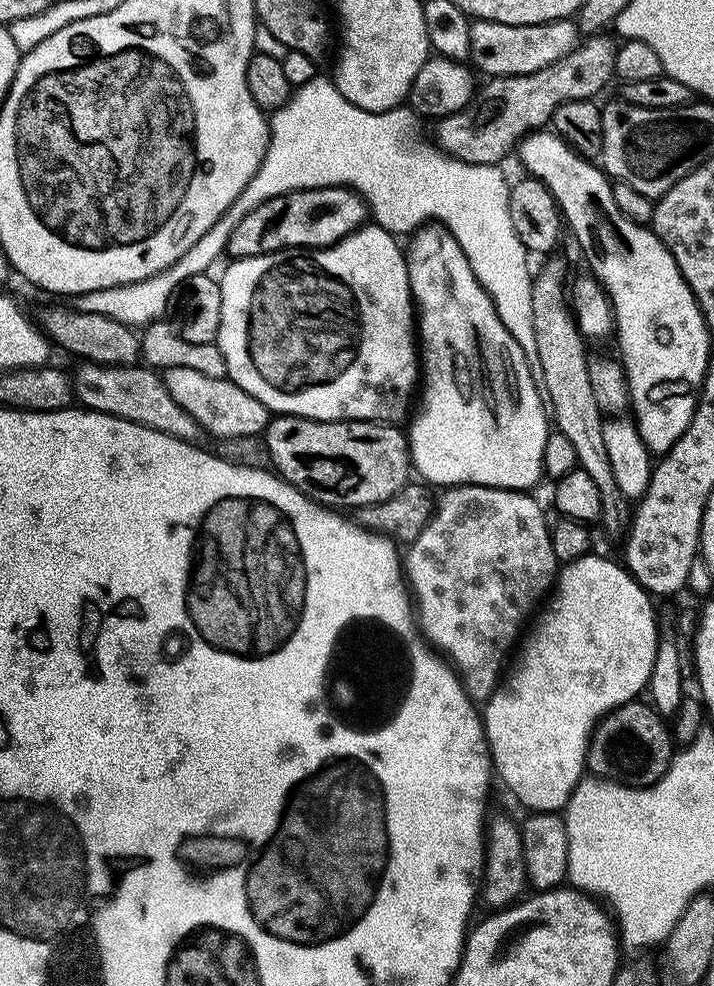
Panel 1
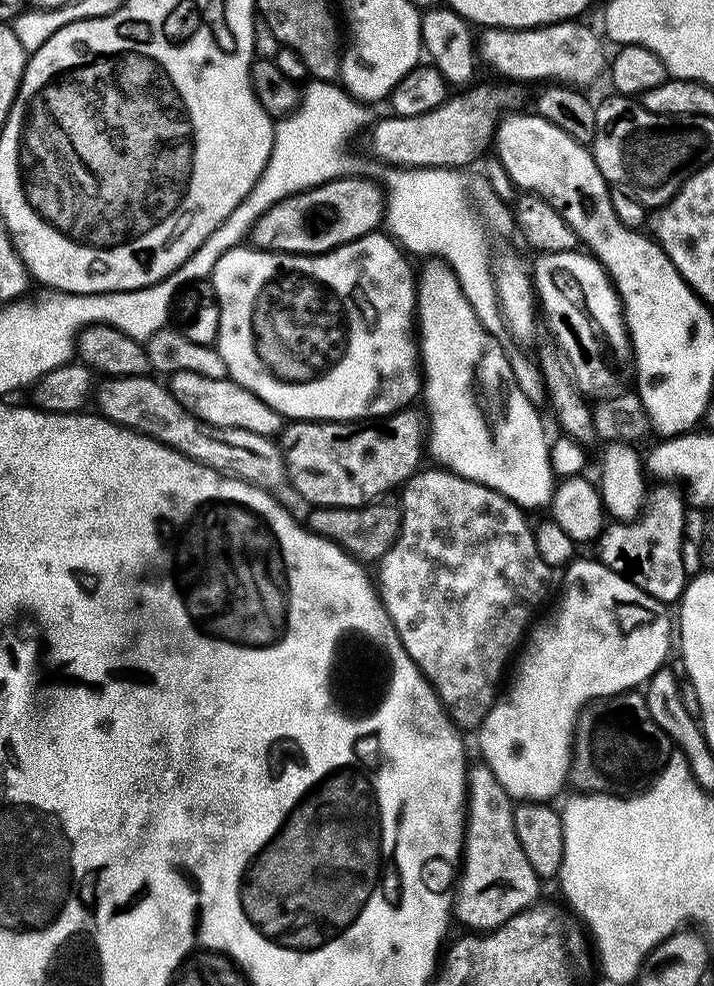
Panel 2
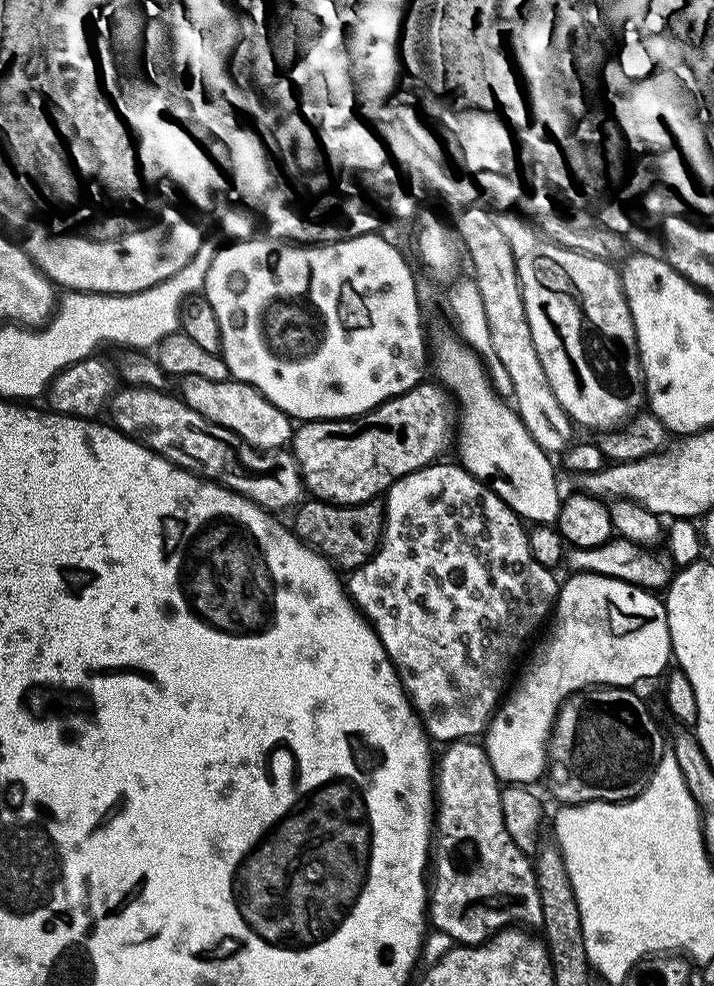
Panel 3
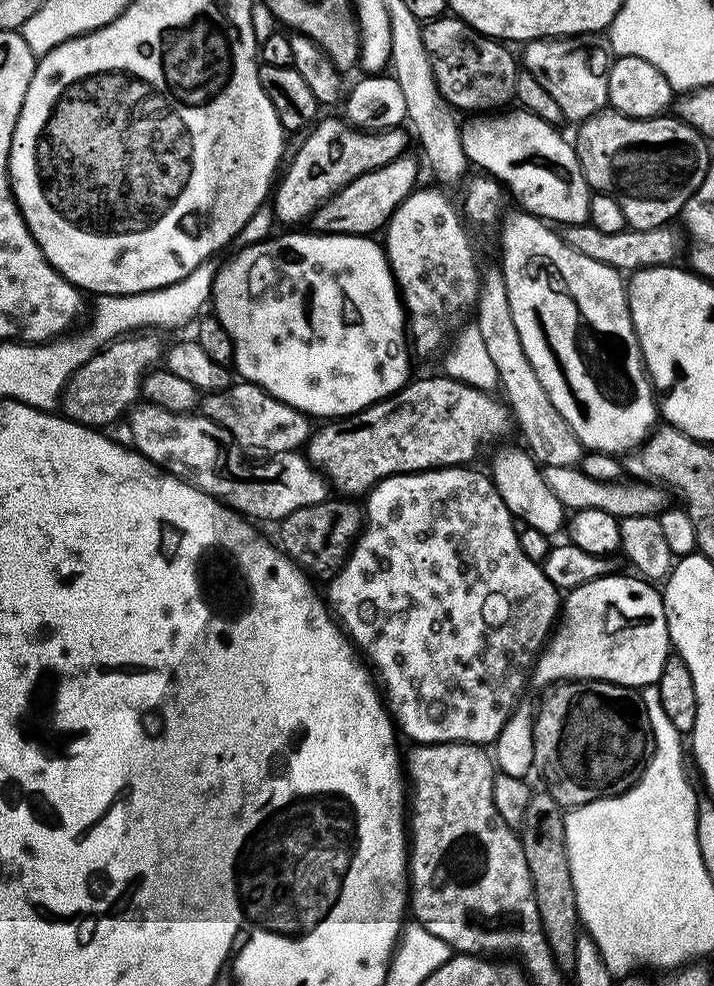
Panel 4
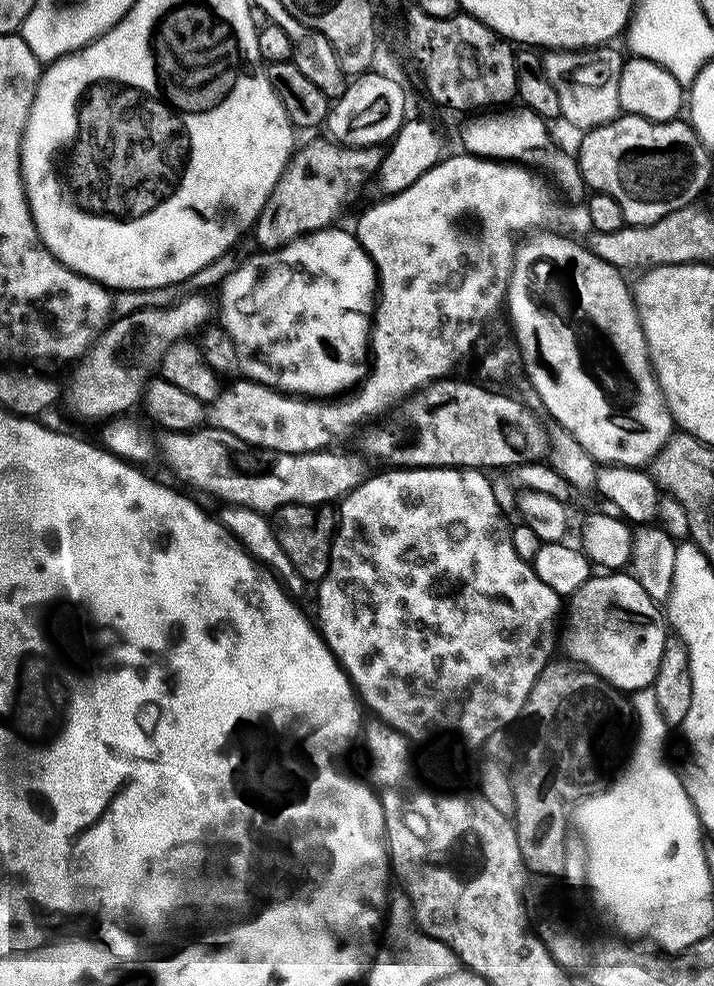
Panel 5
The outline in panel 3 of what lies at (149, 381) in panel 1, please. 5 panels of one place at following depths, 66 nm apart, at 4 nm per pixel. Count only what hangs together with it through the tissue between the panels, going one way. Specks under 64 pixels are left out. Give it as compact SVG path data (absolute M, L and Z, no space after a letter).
M124 386L110 401L111 423L133 440L196 476L221 484L254 501L259 508L277 510L299 505L302 481L296 459L288 450L257 450L242 446L233 432L194 414L179 395Z

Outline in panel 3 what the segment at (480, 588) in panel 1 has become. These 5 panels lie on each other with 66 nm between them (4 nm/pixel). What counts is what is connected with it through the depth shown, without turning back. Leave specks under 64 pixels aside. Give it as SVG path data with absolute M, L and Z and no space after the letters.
M444 463L430 464L414 474L406 474L398 478L398 482L390 485L382 497L384 534L380 537L380 545L377 546L376 553L365 562L364 567L351 569L349 576L352 577L347 577L346 591L351 596L352 603L378 634L386 654L392 660L392 665L396 667L396 675L404 684L404 691L412 701L412 707L416 709L416 715L424 723L424 731L433 741L455 742L479 737L487 729L493 712L502 703L506 685L509 683L508 671L511 670L516 655L523 650L524 643L532 636L532 631L544 619L545 623L553 611L558 579L556 580L557 573L553 569L542 566L542 562L538 562L538 558L530 554L528 528L525 521L517 516L516 511L493 488L488 487L478 477L472 476L459 463Z

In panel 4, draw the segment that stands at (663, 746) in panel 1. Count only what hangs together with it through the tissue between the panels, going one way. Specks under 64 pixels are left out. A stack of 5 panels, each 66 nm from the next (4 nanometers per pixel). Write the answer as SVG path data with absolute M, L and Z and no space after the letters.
M569 680L547 689L544 701L534 712L532 737L534 738L535 771L544 775L546 791L561 809L580 808L607 796L620 796L633 788L651 758L656 738L652 736L647 710L641 693L634 688L623 688L605 680Z

